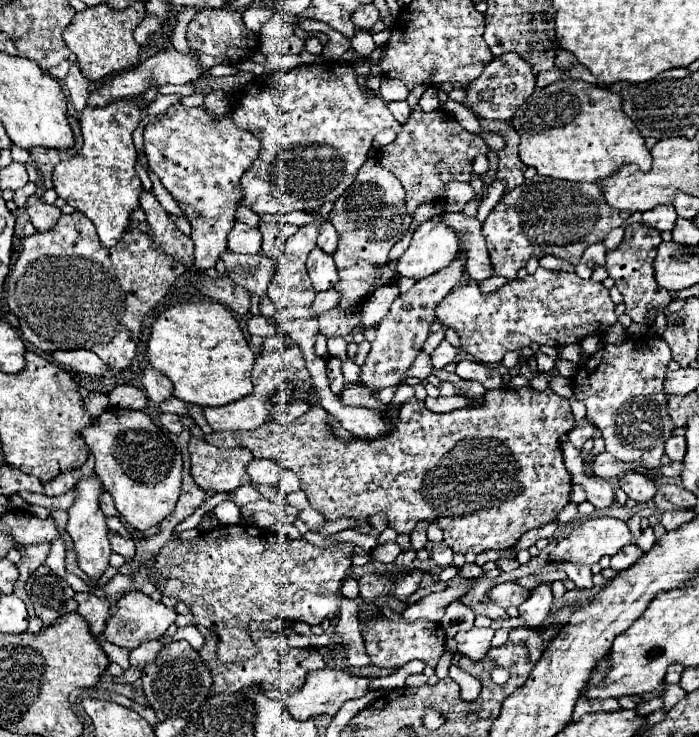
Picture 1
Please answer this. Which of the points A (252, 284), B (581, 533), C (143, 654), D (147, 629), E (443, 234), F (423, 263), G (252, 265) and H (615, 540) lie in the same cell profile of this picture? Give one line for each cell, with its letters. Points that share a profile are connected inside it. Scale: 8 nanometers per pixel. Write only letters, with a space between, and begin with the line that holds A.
A G
B H
C
D
E F

